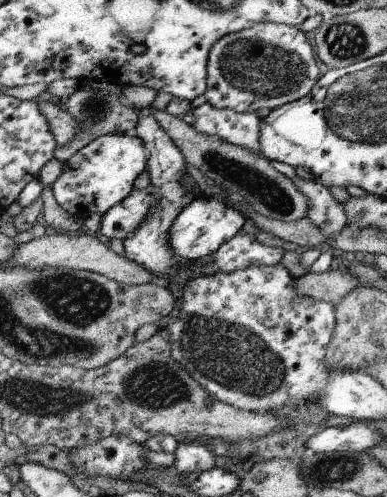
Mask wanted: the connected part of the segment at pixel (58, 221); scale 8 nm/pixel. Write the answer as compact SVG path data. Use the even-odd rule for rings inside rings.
M42 187L40 196L43 202L39 220L43 225L54 228L58 233L67 233L81 228L82 220L65 212L53 198L51 187Z

